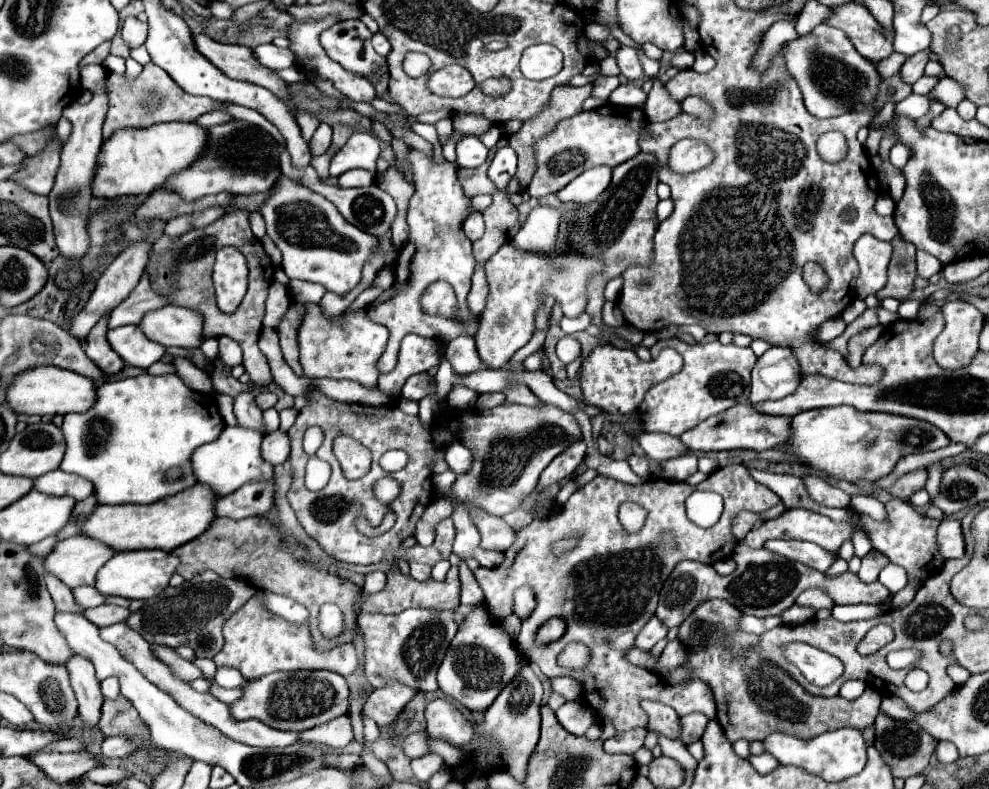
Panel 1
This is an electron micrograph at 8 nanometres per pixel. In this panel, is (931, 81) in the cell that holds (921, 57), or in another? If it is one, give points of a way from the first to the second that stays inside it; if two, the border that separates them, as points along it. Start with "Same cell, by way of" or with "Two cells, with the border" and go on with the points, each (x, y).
Two cells, with the border (911, 85), (914, 85), (914, 82), (916, 82), (916, 80), (919, 80), (924, 75)

